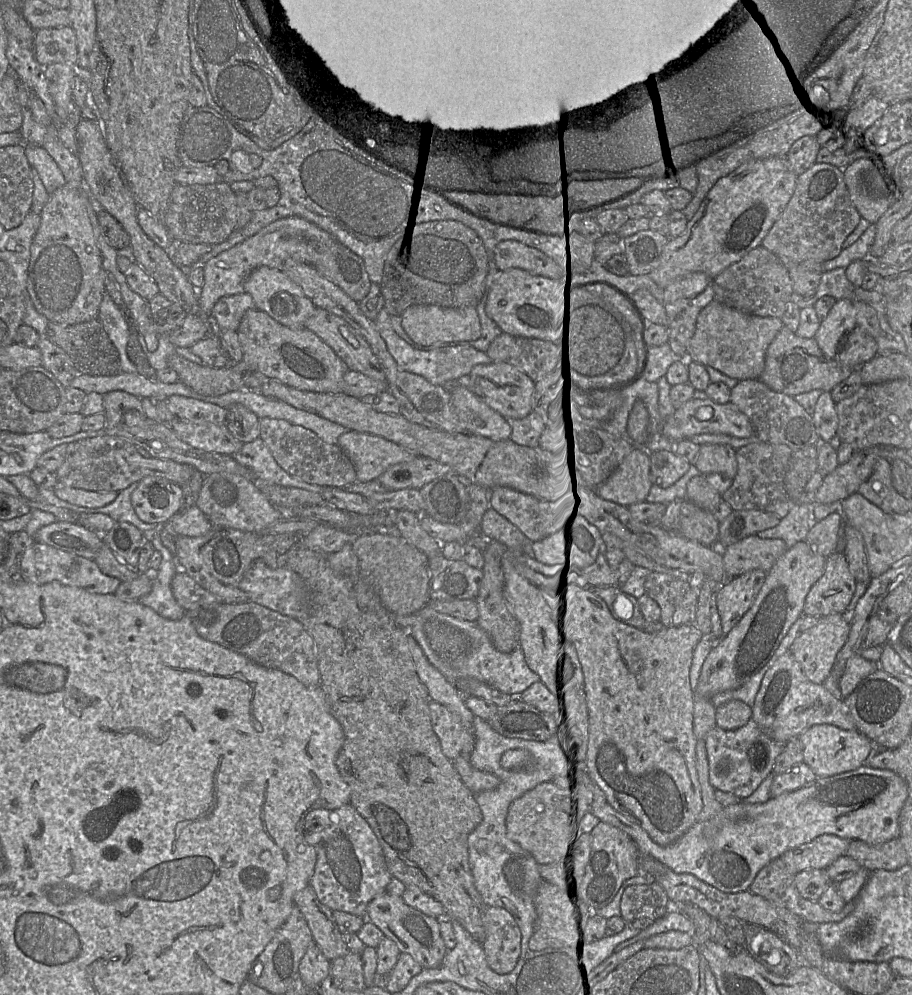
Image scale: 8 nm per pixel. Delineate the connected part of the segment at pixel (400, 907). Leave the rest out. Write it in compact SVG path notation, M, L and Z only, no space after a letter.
M388 891L376 896L368 904L365 916L396 943L400 952L410 954L423 968L431 969L441 965L448 949L440 935L437 918L409 906L402 896L392 895Z

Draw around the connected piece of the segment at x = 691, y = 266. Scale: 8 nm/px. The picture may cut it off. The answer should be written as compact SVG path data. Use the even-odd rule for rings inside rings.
M786 157L749 162L721 178L711 189L685 233L669 240L659 265L648 275L662 289L687 274L705 273L716 278L725 269L761 246L793 195L797 175Z

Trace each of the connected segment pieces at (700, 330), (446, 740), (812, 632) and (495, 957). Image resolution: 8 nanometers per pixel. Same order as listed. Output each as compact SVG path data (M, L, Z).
M715 300L705 307L697 318L695 333L688 346L689 362L715 369L738 382L757 380L764 370L767 349L783 327L785 326L782 319L749 315L724 306Z
M430 700L429 710L431 724L444 755L450 760L468 757L475 747L473 726L472 729L466 728L458 716L438 702Z
M830 614L794 640L790 653L811 682L823 684L828 678L850 627L842 614Z
M488 906L483 912L485 940L481 943L489 967L507 974L520 955L520 930L512 915L502 907Z

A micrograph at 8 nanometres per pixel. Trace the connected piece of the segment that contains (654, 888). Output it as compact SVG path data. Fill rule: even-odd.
M653 882L650 885L633 885L625 889L621 900L621 916L626 922L637 919L660 919L672 908L672 903L663 887Z

